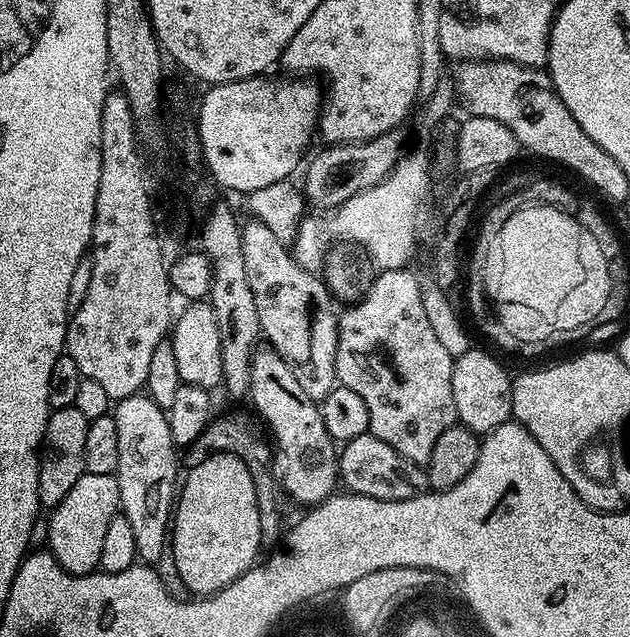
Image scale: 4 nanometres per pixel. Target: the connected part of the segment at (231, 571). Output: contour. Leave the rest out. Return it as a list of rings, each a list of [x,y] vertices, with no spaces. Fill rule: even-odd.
[[[210,454],[208,460],[198,462],[195,466],[189,467],[185,471],[184,481],[180,486],[180,493],[176,498],[176,505],[172,515],[172,554],[174,550],[174,570],[178,573],[178,578],[191,590],[194,596],[209,596],[218,594],[225,586],[230,586],[237,580],[243,572],[250,569],[259,561],[260,553],[258,549],[263,549],[262,541],[262,521],[260,520],[260,512],[258,511],[258,489],[254,483],[252,472],[244,464],[244,460],[240,460],[234,454]]]

